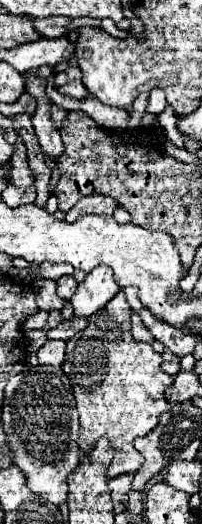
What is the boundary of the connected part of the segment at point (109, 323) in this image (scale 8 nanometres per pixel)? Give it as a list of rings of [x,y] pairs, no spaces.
[[[119,292],[103,310],[89,316],[87,330],[67,340],[63,372],[71,378],[81,414],[79,446],[87,454],[95,442],[105,436],[115,448],[115,458],[109,464],[109,478],[137,472],[143,456],[133,448],[133,440],[155,428],[159,414],[169,410],[165,390],[173,384],[173,376],[161,370],[161,354],[149,344],[137,344],[131,338],[131,308],[125,292]]]

